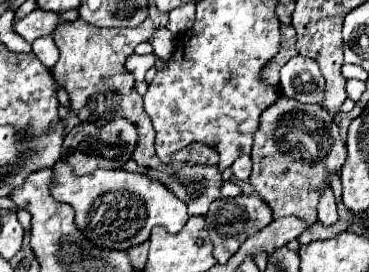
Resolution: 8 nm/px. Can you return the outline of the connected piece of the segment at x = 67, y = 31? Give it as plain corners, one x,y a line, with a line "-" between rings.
147,17
139,27
133,29
101,29
93,27
87,21
63,23
55,29
53,39
59,49
59,61
51,69
55,81
67,91
71,109
79,117
81,123
97,123
111,121
113,117
123,117
137,127
137,149
133,151
133,161
139,167
157,167
161,169
161,161
153,147
153,125
149,115
143,109
143,99
135,91
135,79
125,69
125,61
133,55
135,45
149,41
155,35
155,25

